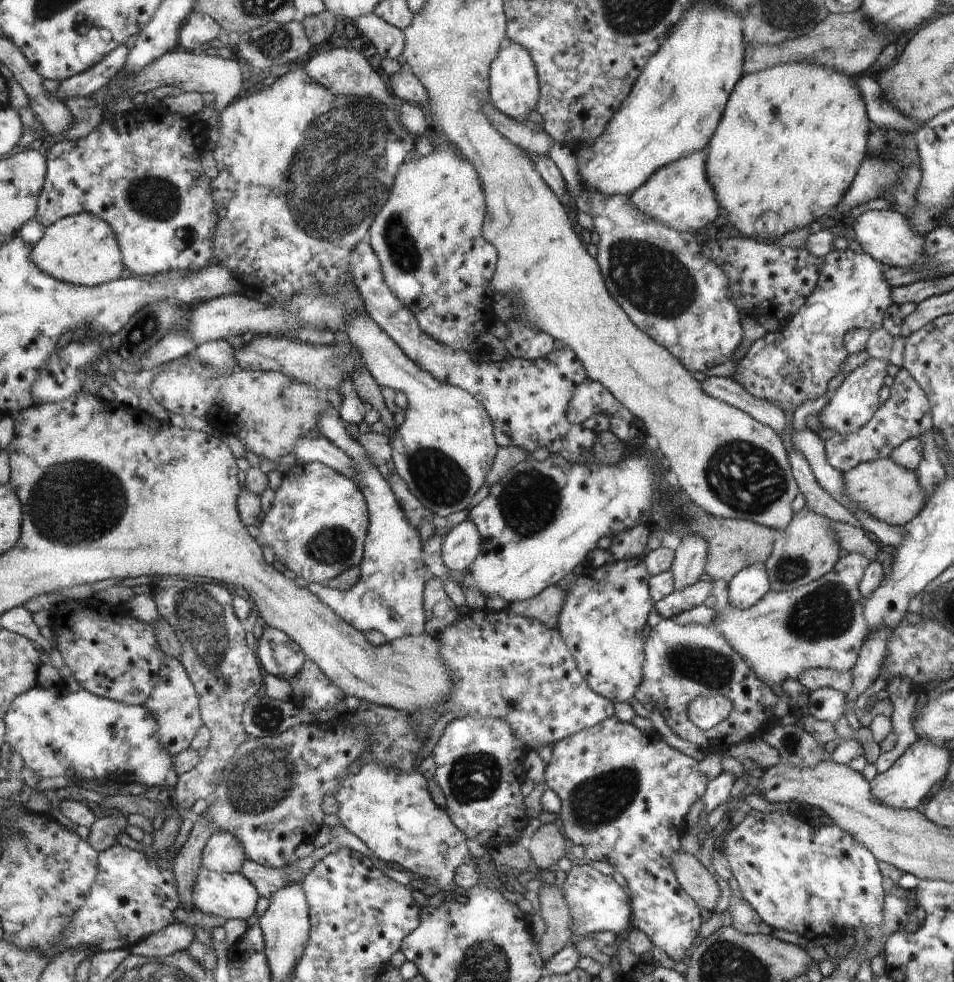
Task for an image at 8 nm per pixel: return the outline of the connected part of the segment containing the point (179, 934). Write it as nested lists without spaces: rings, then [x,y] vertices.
[[[178,922],[134,946],[132,952],[133,955],[143,955],[160,960],[162,957],[188,951],[196,940],[194,928]]]

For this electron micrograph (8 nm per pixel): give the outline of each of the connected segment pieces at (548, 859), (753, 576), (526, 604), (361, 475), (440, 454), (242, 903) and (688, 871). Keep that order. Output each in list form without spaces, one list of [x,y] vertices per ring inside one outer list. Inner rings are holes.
[[[542,824],[531,839],[529,851],[539,871],[555,869],[558,861],[566,857],[566,840],[556,824]]]
[[[761,565],[745,567],[728,584],[728,601],[736,609],[751,608],[771,590],[766,572]]]
[[[551,585],[534,599],[515,601],[508,604],[506,610],[516,615],[537,619],[550,629],[557,629],[560,614],[567,598],[567,588],[563,585]]]
[[[332,406],[321,408],[321,415],[317,416],[317,430],[352,460],[356,484],[360,486],[370,512],[370,529],[365,540],[361,578],[350,591],[330,589],[318,583],[310,583],[306,589],[323,604],[328,605],[338,617],[362,633],[380,632],[387,642],[404,636],[423,634],[425,633],[423,591],[429,573],[424,564],[424,544],[419,530],[406,520],[404,510],[400,508],[400,502],[390,488],[389,482],[382,472],[371,464],[364,446],[352,440],[346,428],[347,425]]]
[[[366,312],[362,315],[353,313],[347,320],[344,331],[353,346],[360,352],[361,360],[366,363],[366,368],[378,385],[390,387],[396,392],[402,391],[408,397],[406,420],[388,440],[394,470],[409,486],[410,493],[414,494],[417,500],[434,515],[448,517],[465,509],[468,510],[472,498],[488,479],[499,450],[488,410],[472,394],[438,381],[432,374],[425,372],[409,360],[400,346]]]
[[[203,868],[195,887],[195,906],[203,912],[224,918],[241,919],[247,921],[254,914],[256,900],[258,900],[257,888],[241,873],[220,873]]]
[[[682,850],[672,856],[672,866],[680,886],[703,908],[714,912],[720,888],[714,876],[698,862],[698,856]]]

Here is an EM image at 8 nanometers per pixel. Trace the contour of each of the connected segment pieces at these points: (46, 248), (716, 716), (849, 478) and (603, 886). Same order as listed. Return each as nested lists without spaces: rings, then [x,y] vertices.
[[[83,213],[64,218],[47,230],[45,238],[35,246],[32,254],[33,262],[44,273],[54,276],[57,280],[74,285],[98,287],[129,275],[121,244],[117,240],[113,226],[108,221],[93,213]]]
[[[699,695],[688,707],[688,718],[702,731],[712,729],[724,721],[731,712],[731,703],[722,696]]]
[[[891,457],[858,464],[858,467],[843,476],[847,496],[857,508],[891,526],[904,527],[924,510],[927,502],[927,495],[917,472],[903,468]]]
[[[576,862],[561,887],[573,920],[572,932],[576,936],[594,937],[597,933],[611,931],[618,936],[631,925],[631,903],[624,887],[612,876],[592,869],[586,862]]]

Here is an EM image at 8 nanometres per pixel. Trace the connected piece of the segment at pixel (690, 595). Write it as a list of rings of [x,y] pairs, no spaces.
[[[703,577],[695,584],[683,590],[674,590],[657,602],[656,610],[662,619],[672,619],[676,615],[702,605],[706,598],[713,593],[712,581]]]

